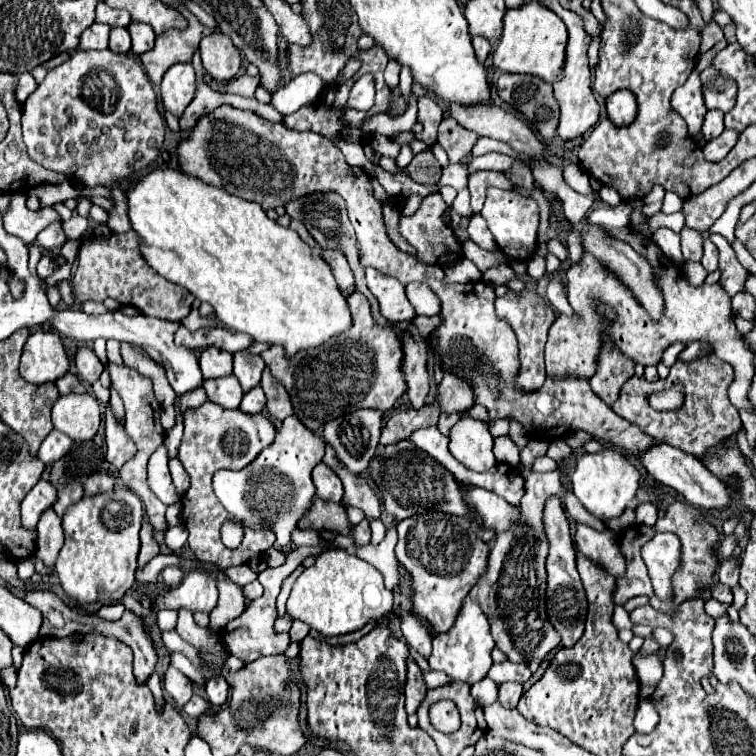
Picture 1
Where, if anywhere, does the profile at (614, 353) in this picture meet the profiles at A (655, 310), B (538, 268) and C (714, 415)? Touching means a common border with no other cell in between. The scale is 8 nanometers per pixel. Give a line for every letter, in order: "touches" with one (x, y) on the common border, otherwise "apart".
A: apart
B: apart
C: touches (620, 388)

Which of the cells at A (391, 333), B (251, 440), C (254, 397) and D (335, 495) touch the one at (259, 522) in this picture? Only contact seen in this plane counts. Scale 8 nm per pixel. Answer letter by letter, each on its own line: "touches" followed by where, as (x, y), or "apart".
A: touches (304, 424)
B: touches (236, 470)
C: apart
D: touches (312, 478)

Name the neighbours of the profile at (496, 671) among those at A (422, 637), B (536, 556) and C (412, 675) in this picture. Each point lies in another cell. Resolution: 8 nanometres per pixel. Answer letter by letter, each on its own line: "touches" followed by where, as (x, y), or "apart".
A: apart
B: touches (522, 665)
C: apart

